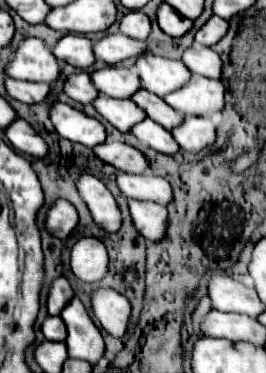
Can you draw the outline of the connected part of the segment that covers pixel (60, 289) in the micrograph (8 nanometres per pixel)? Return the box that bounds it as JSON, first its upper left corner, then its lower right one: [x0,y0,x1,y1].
[47,278,73,316]

